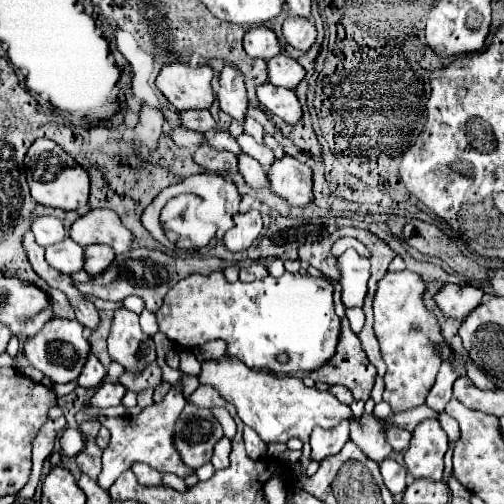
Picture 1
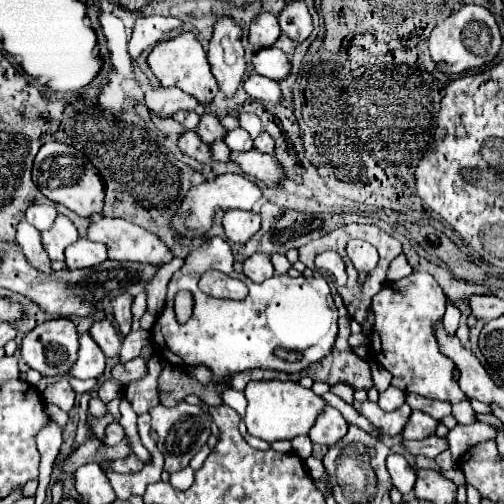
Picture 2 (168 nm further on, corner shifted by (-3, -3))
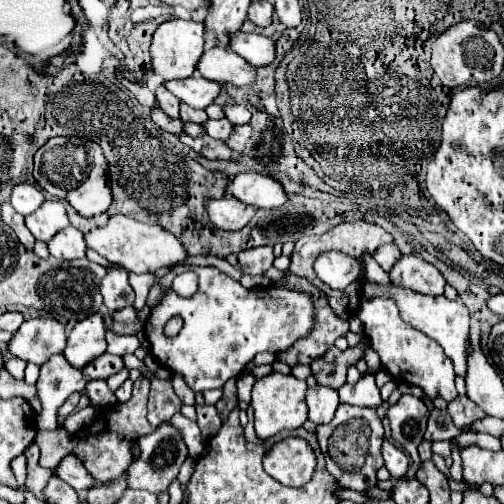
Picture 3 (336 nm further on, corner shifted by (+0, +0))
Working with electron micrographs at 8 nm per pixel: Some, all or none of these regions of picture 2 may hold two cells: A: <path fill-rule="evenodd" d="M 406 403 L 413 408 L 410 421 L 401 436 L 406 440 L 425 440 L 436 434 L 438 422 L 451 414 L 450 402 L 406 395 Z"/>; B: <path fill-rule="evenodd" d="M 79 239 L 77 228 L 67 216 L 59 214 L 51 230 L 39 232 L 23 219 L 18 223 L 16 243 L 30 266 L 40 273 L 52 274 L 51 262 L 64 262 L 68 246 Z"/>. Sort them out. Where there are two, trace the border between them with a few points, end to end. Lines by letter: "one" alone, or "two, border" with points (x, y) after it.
A: two, border (413, 409), (424, 411), (439, 420)
B: two, border (41, 233), (40, 237), (44, 251), (51, 261)

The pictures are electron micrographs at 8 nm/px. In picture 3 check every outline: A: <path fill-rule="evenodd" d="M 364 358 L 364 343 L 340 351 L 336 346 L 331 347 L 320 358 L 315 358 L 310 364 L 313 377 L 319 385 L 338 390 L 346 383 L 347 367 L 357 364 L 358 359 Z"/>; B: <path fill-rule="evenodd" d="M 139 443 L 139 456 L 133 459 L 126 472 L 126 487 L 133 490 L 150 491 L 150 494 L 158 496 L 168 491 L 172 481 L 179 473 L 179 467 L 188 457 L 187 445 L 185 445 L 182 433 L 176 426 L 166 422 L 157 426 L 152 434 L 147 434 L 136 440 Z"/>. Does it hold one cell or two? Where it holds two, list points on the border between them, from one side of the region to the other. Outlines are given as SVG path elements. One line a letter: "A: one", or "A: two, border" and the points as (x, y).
A: one
B: one

